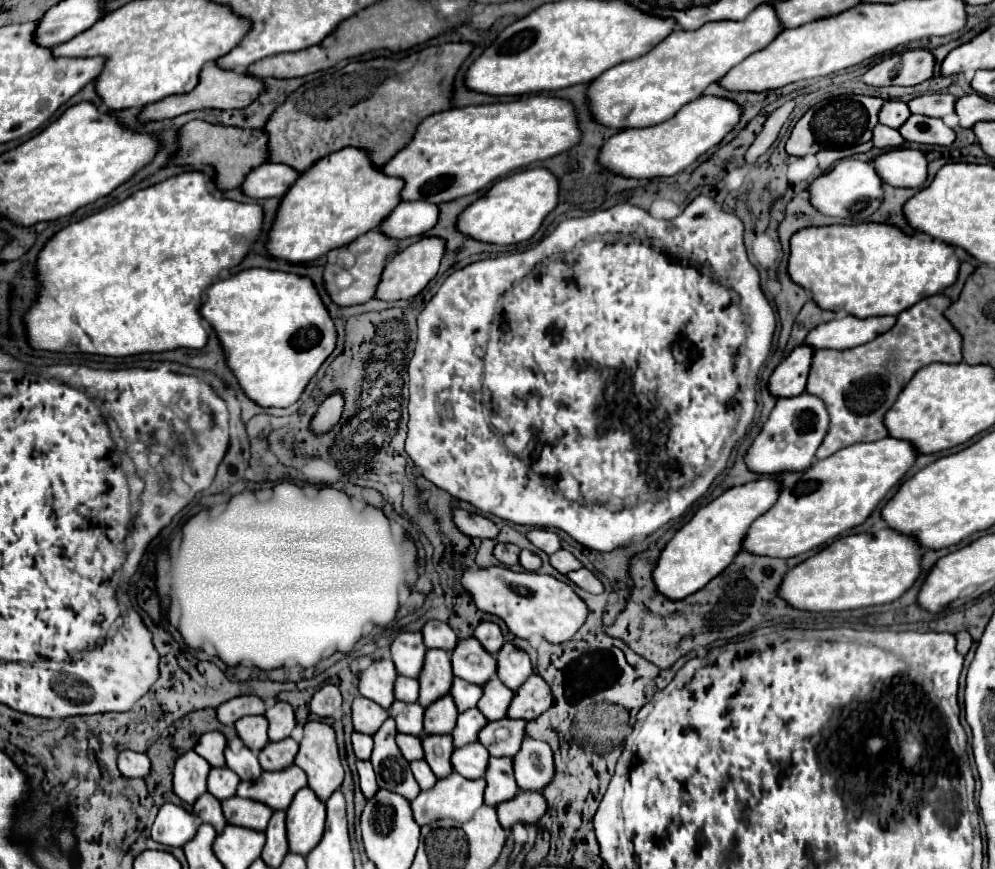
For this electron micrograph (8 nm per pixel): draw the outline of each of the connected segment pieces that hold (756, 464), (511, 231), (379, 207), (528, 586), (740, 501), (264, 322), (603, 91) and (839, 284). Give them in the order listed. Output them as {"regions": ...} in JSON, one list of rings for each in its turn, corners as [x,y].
{"regions":[[[[800,394],[794,398],[778,398],[768,420],[762,424],[760,434],[746,450],[744,464],[750,472],[762,476],[776,476],[784,472],[804,472],[812,466],[814,454],[828,430],[828,412],[824,402],[812,394]]],[[[532,168],[498,180],[484,196],[458,214],[456,228],[468,238],[486,244],[516,244],[534,236],[542,220],[558,204],[558,178],[546,168]]],[[[344,148],[328,158],[320,158],[282,196],[266,240],[266,252],[270,258],[290,264],[318,260],[330,250],[346,246],[368,230],[378,228],[396,204],[400,204],[402,186],[400,178],[386,178],[380,168],[374,168],[364,150]]],[[[472,566],[466,568],[462,574],[462,588],[470,594],[478,610],[500,616],[510,632],[518,638],[530,638],[534,634],[540,634],[548,642],[560,644],[570,640],[588,616],[586,604],[568,584],[536,572],[512,572],[504,566]]],[[[760,478],[744,486],[730,488],[710,504],[702,506],[688,520],[688,524],[684,524],[662,548],[660,558],[656,562],[656,570],[652,572],[652,580],[656,580],[656,590],[660,590],[664,598],[676,602],[704,588],[716,574],[720,574],[734,560],[734,556],[742,548],[746,530],[760,514],[764,514],[776,502],[776,496],[778,496],[776,480]]],[[[264,268],[236,272],[226,280],[214,282],[206,290],[206,302],[200,306],[200,316],[206,318],[216,332],[224,352],[224,362],[236,376],[242,392],[262,408],[292,406],[336,346],[334,322],[316,294],[314,284],[306,276]]],[[[760,4],[740,22],[708,22],[694,32],[672,30],[648,54],[600,74],[586,88],[592,118],[608,128],[646,128],[672,118],[684,104],[696,100],[708,84],[718,82],[730,68],[766,48],[782,32],[772,4]]],[[[856,224],[856,226],[824,226],[802,228],[790,238],[788,276],[792,282],[812,292],[812,300],[832,312],[846,312],[856,318],[868,316],[898,316],[902,310],[914,306],[922,298],[940,294],[956,282],[958,258],[954,248],[932,238],[906,236],[890,224]]]]}

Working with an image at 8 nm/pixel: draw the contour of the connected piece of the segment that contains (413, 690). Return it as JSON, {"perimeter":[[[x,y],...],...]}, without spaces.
{"perimeter":[[[398,676],[396,682],[394,682],[394,698],[396,700],[408,698],[408,700],[402,700],[402,702],[416,702],[418,700],[418,680]]]}

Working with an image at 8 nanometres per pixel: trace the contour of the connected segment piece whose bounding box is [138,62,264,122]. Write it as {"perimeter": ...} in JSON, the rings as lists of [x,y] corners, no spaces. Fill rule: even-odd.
{"perimeter":[[[208,62],[198,78],[198,84],[192,92],[188,94],[180,94],[180,96],[168,96],[160,102],[148,104],[142,108],[142,112],[138,114],[140,122],[156,122],[156,120],[164,120],[164,118],[176,118],[180,114],[192,112],[192,110],[200,110],[200,108],[216,108],[216,110],[230,110],[230,108],[244,108],[248,106],[260,92],[262,92],[262,80],[254,78],[254,76],[246,76],[240,70],[222,70],[216,64]]]}

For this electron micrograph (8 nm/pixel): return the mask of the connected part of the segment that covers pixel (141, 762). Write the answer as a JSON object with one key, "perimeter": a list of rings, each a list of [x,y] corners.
{"perimeter":[[[124,750],[118,756],[118,770],[124,778],[144,778],[150,770],[150,760],[146,754]]]}

